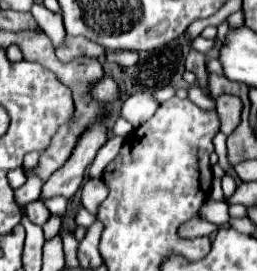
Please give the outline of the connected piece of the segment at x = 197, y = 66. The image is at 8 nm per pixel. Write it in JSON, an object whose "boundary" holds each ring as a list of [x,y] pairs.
{"boundary":[[[189,51],[187,55],[187,61],[185,61],[185,69],[187,71],[193,71],[195,77],[197,77],[197,83],[207,89],[207,69],[205,69],[205,55],[199,53],[199,51]]]}

